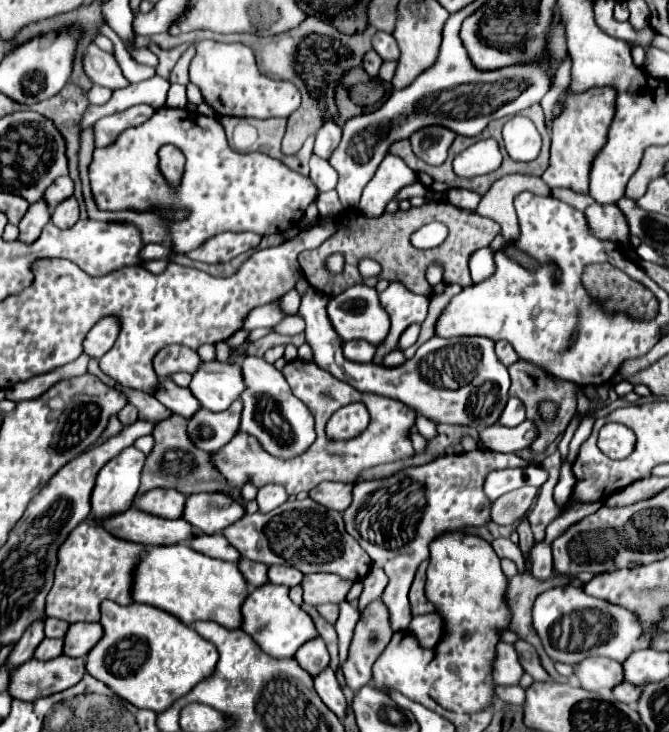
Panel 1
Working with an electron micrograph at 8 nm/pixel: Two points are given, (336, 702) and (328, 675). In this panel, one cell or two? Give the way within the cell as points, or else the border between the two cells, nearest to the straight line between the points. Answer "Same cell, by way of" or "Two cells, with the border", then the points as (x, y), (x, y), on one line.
Same cell, by way of (331, 690)

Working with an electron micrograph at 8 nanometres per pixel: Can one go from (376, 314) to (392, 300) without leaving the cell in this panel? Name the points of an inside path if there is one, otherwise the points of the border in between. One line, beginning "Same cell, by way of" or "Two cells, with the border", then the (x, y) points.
Two cells, with the border (376, 347), (382, 346), (383, 342), (386, 342), (391, 329), (391, 319), (388, 310), (385, 310), (379, 298), (380, 292)

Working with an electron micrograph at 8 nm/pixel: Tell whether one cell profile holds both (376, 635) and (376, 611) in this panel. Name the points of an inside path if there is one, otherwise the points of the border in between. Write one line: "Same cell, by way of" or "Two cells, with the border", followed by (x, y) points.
Same cell, by way of (380, 623)

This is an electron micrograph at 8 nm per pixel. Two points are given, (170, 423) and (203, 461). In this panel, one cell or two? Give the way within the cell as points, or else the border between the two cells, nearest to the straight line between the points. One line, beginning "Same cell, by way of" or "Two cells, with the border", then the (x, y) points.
Same cell, by way of (183, 441)

